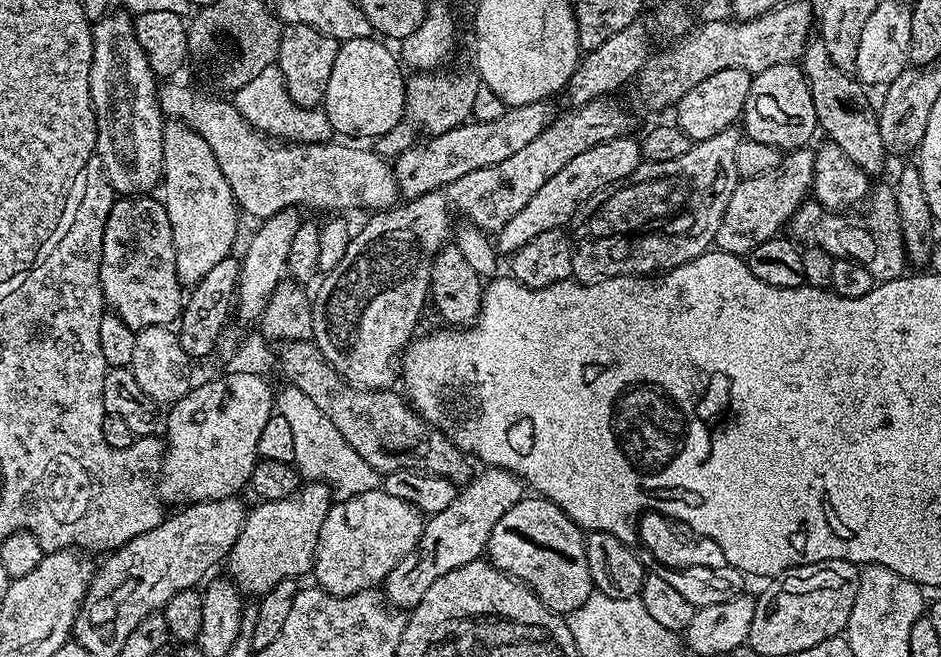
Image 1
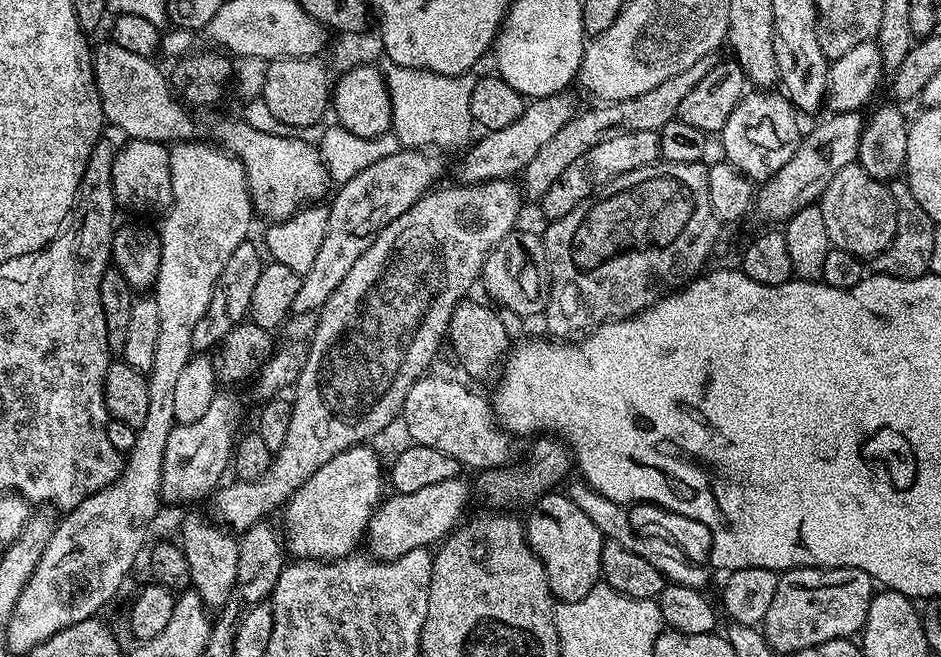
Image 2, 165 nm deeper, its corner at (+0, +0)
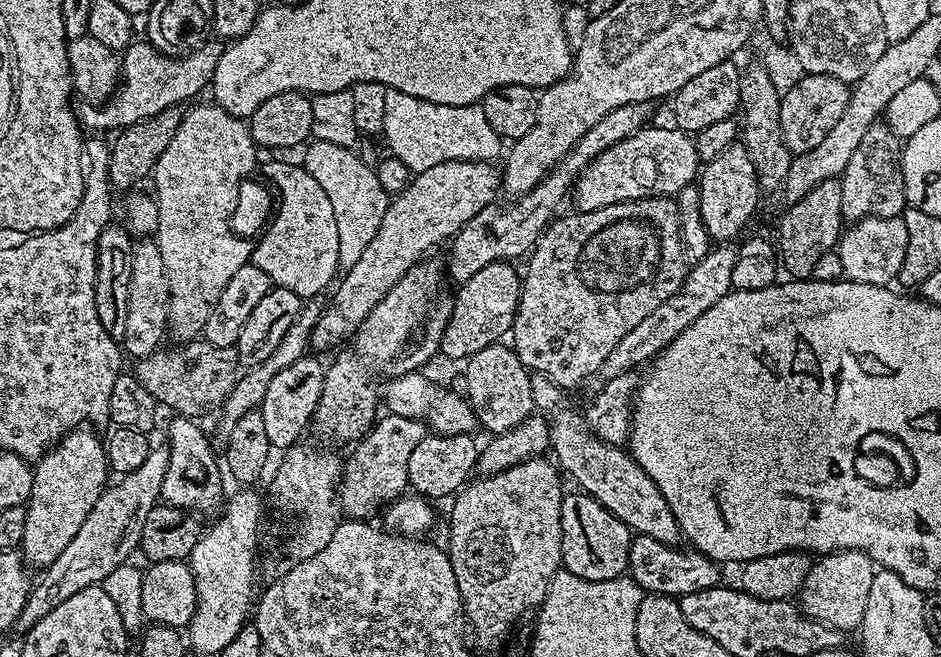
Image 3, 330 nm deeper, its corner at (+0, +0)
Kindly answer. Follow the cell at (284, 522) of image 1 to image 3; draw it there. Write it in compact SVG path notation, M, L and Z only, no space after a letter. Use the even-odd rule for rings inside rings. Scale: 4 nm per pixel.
M384 414L372 425L370 431L355 445L349 460L342 464L338 485L338 508L345 517L367 521L381 509L400 499L409 491L408 467L410 453L426 435L423 420L411 420L401 416Z

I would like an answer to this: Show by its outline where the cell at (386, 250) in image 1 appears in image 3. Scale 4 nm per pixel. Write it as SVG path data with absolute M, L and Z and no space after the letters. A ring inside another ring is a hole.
M427 260L415 264L407 274L398 278L398 282L384 295L382 302L378 302L378 306L374 306L374 310L370 310L370 314L366 314L364 321L356 328L350 340L352 349L349 352L338 353L336 361L325 367L322 394L318 398L318 407L314 417L314 428L317 428L322 435L333 436L340 444L346 443L347 440L359 441L376 423L378 419L376 404L378 408L382 400L378 388L372 385L372 376L391 378L421 371L425 367L423 364L432 355L440 352L442 334L446 330L452 313L454 296L450 288L448 292L447 286L444 285L446 272L441 261L439 264L436 260Z

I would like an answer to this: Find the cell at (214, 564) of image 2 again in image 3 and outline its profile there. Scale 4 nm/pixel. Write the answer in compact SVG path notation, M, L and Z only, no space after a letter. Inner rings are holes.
M173 415L171 419L172 425L166 429L170 446L170 466L166 466L166 478L162 478L160 500L172 508L183 508L189 514L219 513L226 500L226 476L222 471L218 452L212 449L207 434L196 425L199 423L195 419L177 415Z

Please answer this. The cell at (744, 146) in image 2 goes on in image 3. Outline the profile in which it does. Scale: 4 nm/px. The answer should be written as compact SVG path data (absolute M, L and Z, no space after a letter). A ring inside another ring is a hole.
M734 143L722 150L718 158L707 161L699 173L698 183L702 198L702 222L708 231L709 241L735 241L735 236L751 222L762 197L754 162L750 162L743 143Z

